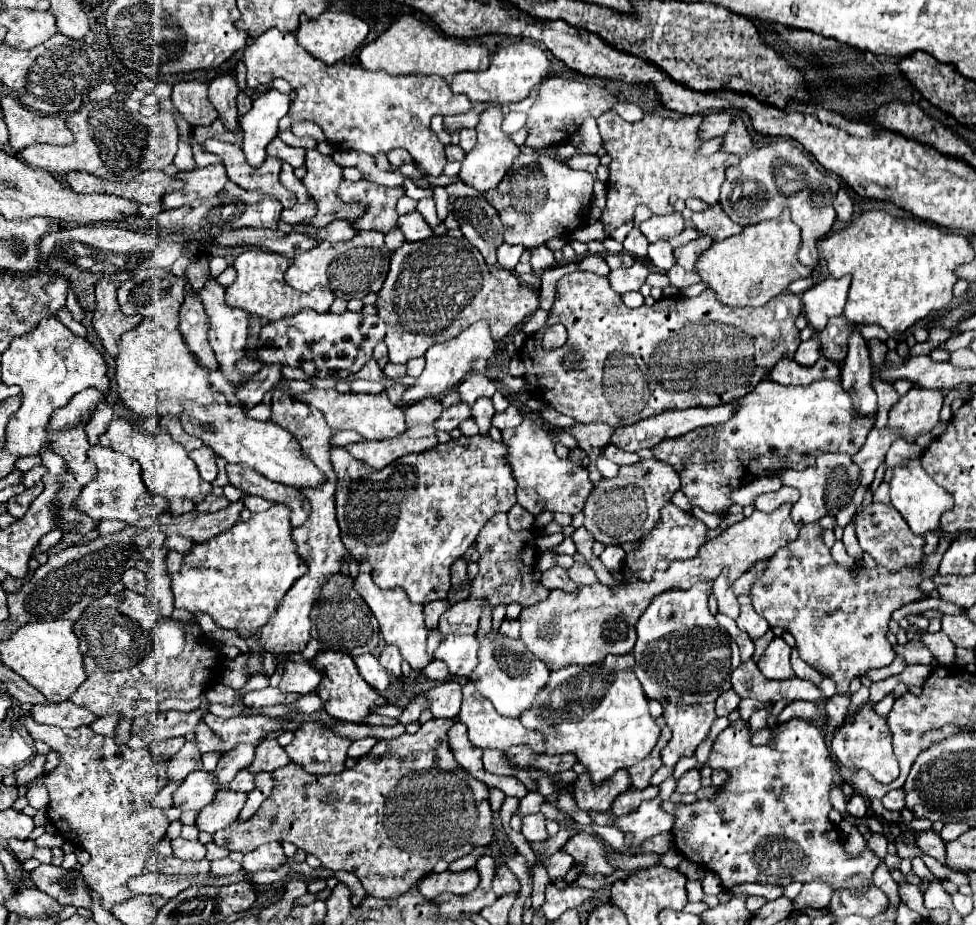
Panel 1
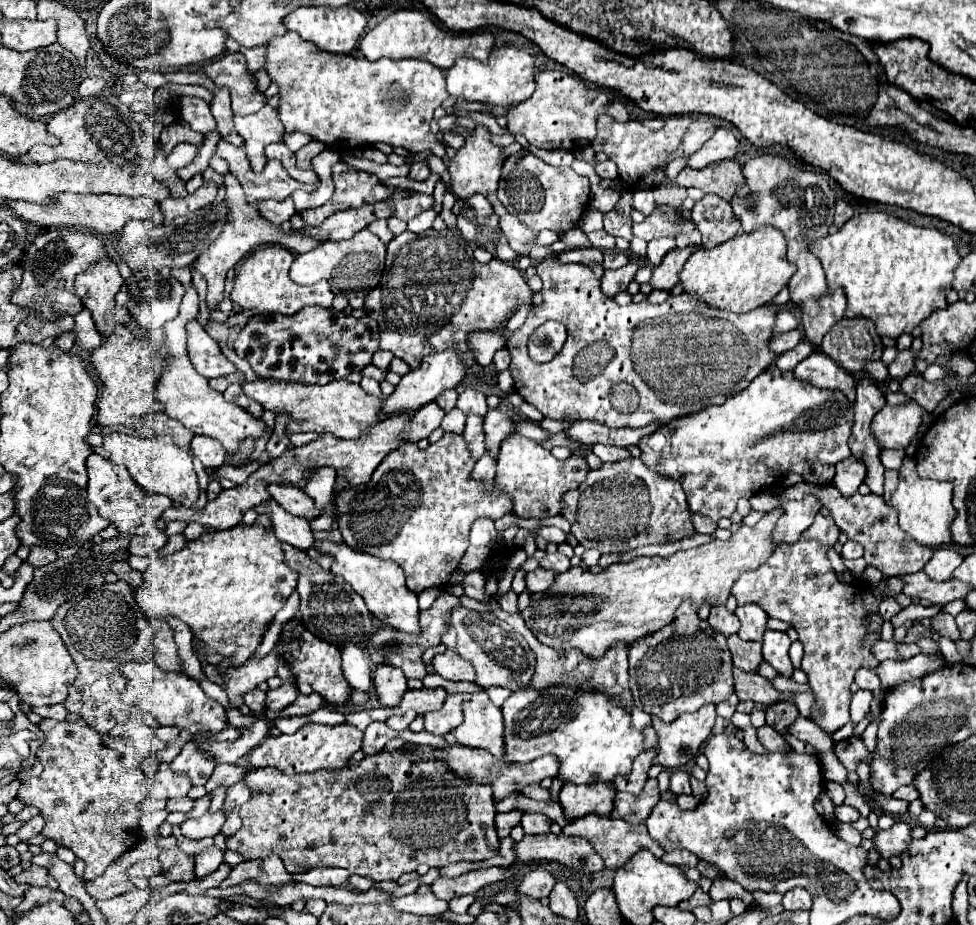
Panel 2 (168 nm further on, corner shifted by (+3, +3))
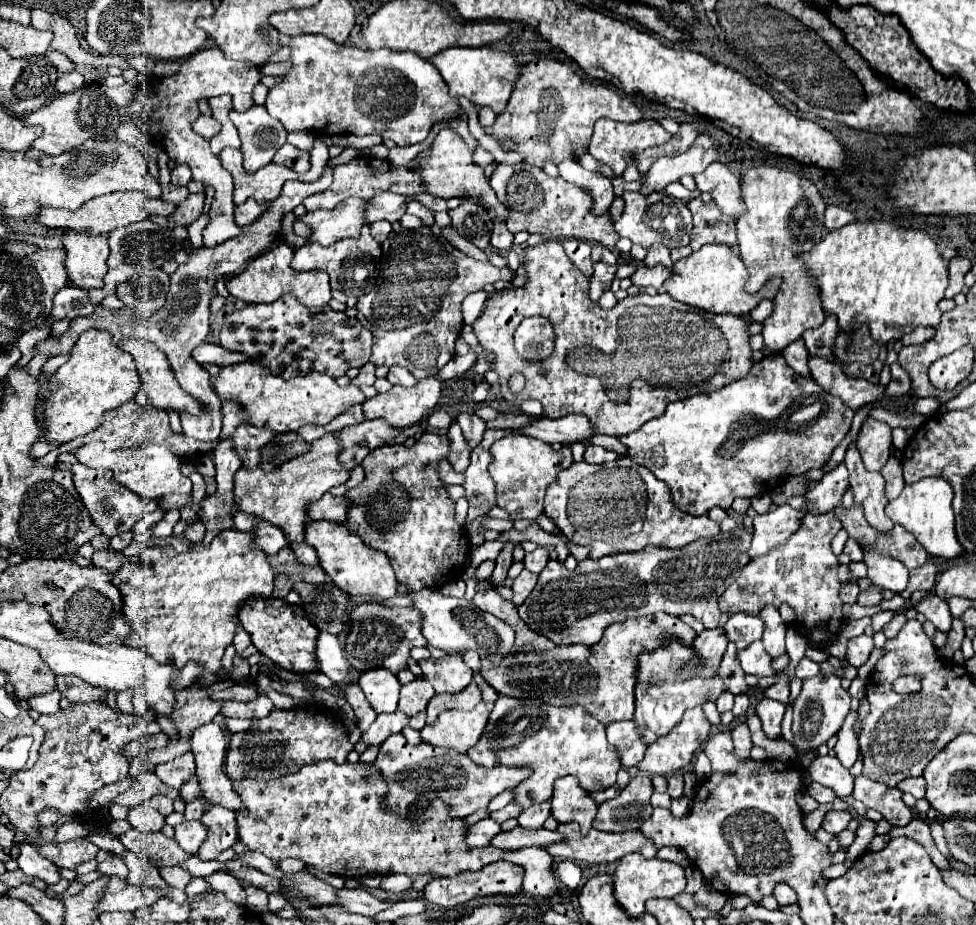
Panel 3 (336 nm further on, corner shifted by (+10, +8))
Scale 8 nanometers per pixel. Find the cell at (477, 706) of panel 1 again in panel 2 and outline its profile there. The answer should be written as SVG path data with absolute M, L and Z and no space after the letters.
M476 692L472 694L472 700L464 704L464 722L458 728L454 728L452 734L458 740L458 744L466 744L470 748L484 748L494 758L502 758L502 728L504 728L504 720L500 708L496 708L490 702L486 692Z

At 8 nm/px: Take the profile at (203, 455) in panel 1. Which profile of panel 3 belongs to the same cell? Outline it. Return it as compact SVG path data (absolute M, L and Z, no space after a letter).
M325 167L323 175L315 181L315 183L301 183L301 181L287 181L283 185L283 191L281 195L273 201L271 209L259 217L259 221L251 223L245 227L245 231L235 237L235 239L229 239L227 243L223 245L217 245L217 247L201 247L197 249L191 259L185 263L185 265L179 265L177 271L171 275L171 289L167 293L167 305L163 309L159 309L151 319L141 319L135 315L135 311L123 307L123 309L105 309L105 307L97 307L91 315L87 317L77 317L71 321L67 333L63 333L61 339L53 339L53 337L47 337L45 341L37 343L35 351L43 351L47 353L49 357L53 355L59 355L59 353L69 353L71 347L75 345L75 341L79 339L79 335L87 329L105 329L113 335L113 343L121 343L123 339L147 339L151 341L155 347L159 347L169 363L171 363L171 369L175 373L175 379L179 381L179 385L189 393L193 395L195 399L199 399L201 403L205 403L209 407L209 413L205 415L199 415L199 417L193 417L193 415L187 415L187 413L181 413L181 425L183 425L183 433L185 437L191 437L191 439L197 439L197 441L203 441L203 443L213 443L219 439L219 431L221 431L221 399L219 395L211 389L209 385L209 371L201 365L197 365L191 357L191 351L195 345L199 345L201 341L205 341L207 333L209 333L209 303L211 299L217 295L215 291L215 281L217 277L223 277L227 273L235 273L239 271L251 257L259 255L275 237L277 233L281 231L281 217L283 213L295 209L297 205L303 203L305 197L313 195L313 193L321 193L325 191L327 187L331 185L331 169Z

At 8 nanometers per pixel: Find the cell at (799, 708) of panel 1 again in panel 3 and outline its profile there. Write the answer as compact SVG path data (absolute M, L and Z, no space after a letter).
M763 697L757 707L755 707L755 713L759 715L761 723L763 723L763 731L769 739L777 739L777 735L781 733L781 719L783 719L783 713L785 713L785 705L775 701L775 699L769 699L769 697Z

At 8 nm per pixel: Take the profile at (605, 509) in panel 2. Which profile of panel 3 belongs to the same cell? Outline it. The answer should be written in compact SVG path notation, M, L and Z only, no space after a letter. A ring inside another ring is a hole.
M619 457L609 465L573 463L557 475L557 481L547 487L545 515L567 535L575 545L589 547L591 559L625 551L641 551L647 545L683 547L701 537L715 537L719 525L705 517L693 517L675 507L671 489L659 481L649 469L637 465L629 457ZM635 469L645 483L645 497L635 495Z

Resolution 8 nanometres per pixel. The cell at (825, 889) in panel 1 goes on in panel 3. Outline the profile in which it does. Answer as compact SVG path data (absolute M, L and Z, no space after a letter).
M781 883L779 887L775 887L773 895L775 895L775 899L777 899L779 905L793 905L793 903L797 903L795 891L789 885L785 885L785 883Z

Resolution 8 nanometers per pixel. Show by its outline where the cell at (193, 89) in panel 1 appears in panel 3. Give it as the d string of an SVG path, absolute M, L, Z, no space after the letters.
M199 115L199 117L191 123L191 127L193 127L195 133L203 135L205 139L211 139L211 137L221 129L221 125L219 125L213 117L205 117L205 115Z

